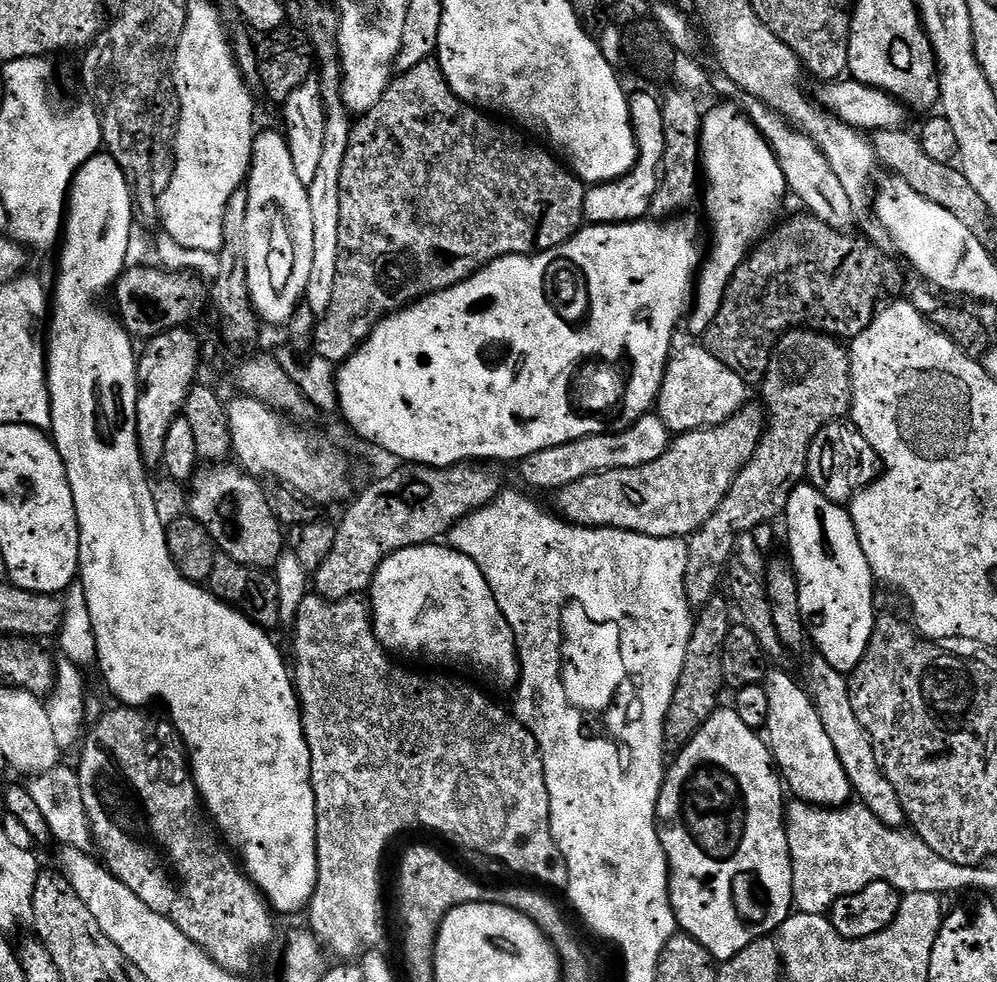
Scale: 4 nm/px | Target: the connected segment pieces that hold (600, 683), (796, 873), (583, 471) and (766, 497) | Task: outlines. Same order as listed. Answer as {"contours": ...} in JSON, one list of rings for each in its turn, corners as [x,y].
{"contours":[[[[501,491],[488,504],[457,521],[449,529],[446,540],[453,550],[466,554],[482,570],[492,591],[498,610],[506,618],[516,639],[518,657],[518,683],[515,685],[516,708],[514,715],[528,729],[540,749],[540,761],[544,767],[543,783],[551,788],[580,788],[580,802],[594,802],[594,834],[552,834],[558,850],[564,858],[580,858],[584,852],[612,852],[612,858],[588,858],[588,864],[614,864],[620,862],[628,872],[628,878],[670,878],[668,859],[656,833],[656,803],[660,787],[664,784],[666,759],[664,760],[664,719],[670,710],[678,678],[682,674],[682,662],[686,662],[686,646],[690,642],[694,623],[694,608],[688,602],[686,581],[688,579],[689,545],[675,536],[658,538],[617,528],[583,528],[569,524],[559,515],[547,516],[534,501],[520,492]]],[[[793,799],[786,808],[786,827],[788,829],[790,858],[792,859],[792,899],[795,907],[806,914],[827,913],[838,898],[853,896],[853,894],[862,891],[866,885],[873,884],[876,880],[881,880],[890,886],[894,886],[901,894],[907,894],[909,892],[935,892],[937,894],[945,894],[944,892],[956,892],[959,888],[966,886],[975,886],[976,875],[981,871],[981,869],[976,866],[965,866],[955,864],[954,862],[946,862],[946,858],[934,854],[934,850],[930,850],[930,846],[926,846],[926,842],[922,842],[919,836],[908,830],[886,826],[870,809],[865,808],[864,805],[859,802],[852,802],[847,806],[841,806],[839,808],[822,808],[814,804],[805,804],[803,800]]],[[[651,415],[634,421],[621,432],[600,432],[597,436],[582,434],[577,440],[550,446],[538,454],[530,454],[525,460],[519,461],[520,476],[532,488],[555,490],[570,486],[570,482],[578,482],[578,478],[586,478],[590,474],[654,462],[654,458],[662,458],[668,449],[670,433],[668,425],[660,421],[659,415]]],[[[788,332],[776,344],[776,353],[768,360],[768,372],[762,378],[764,384],[763,407],[766,409],[764,437],[756,447],[756,453],[748,459],[746,466],[736,476],[726,498],[714,510],[711,518],[704,523],[703,531],[708,534],[739,534],[751,532],[760,524],[776,522],[788,511],[790,494],[797,484],[805,479],[808,451],[811,437],[816,429],[831,420],[847,417],[852,401],[852,357],[832,336],[824,332]]]]}

